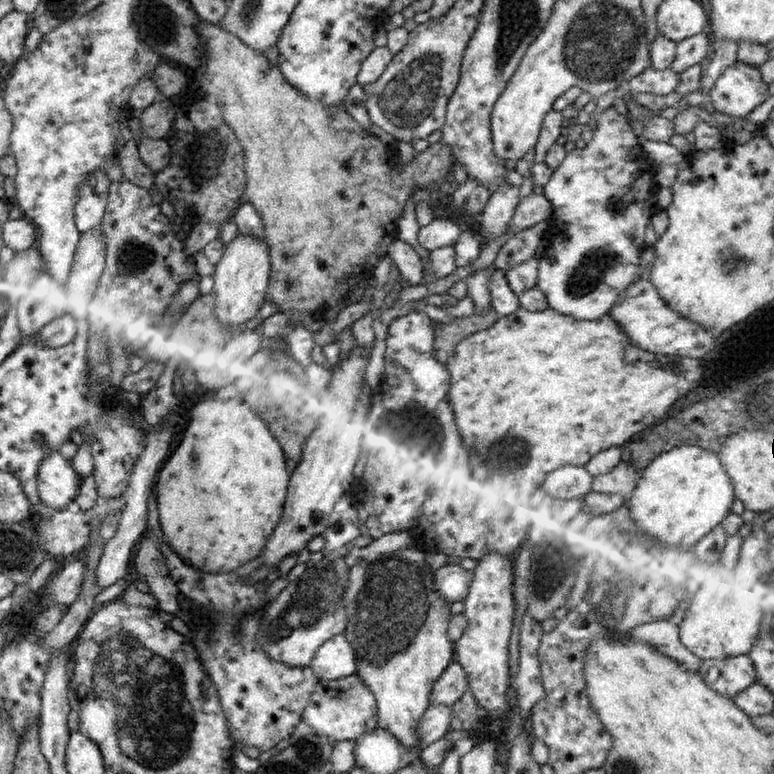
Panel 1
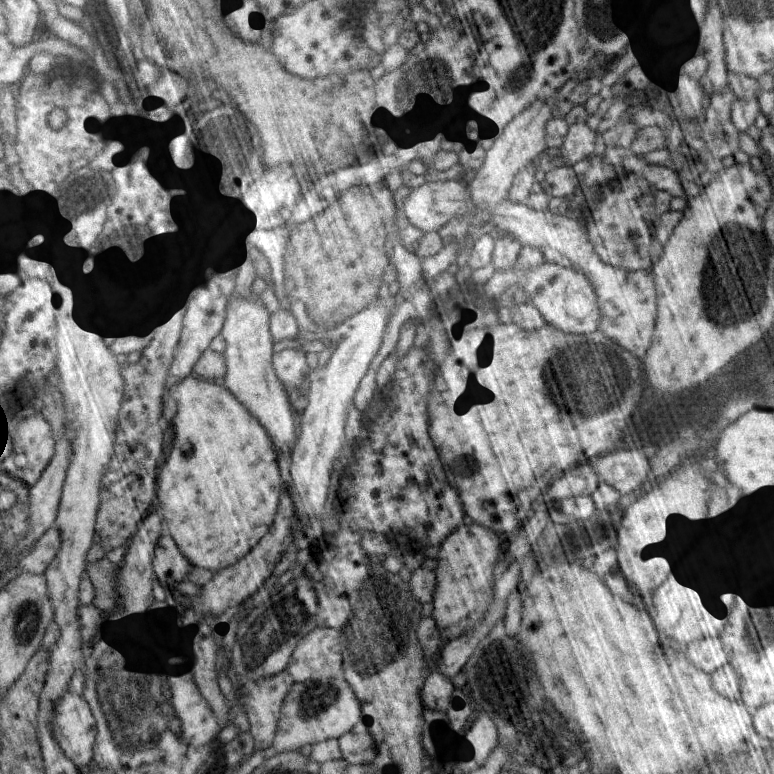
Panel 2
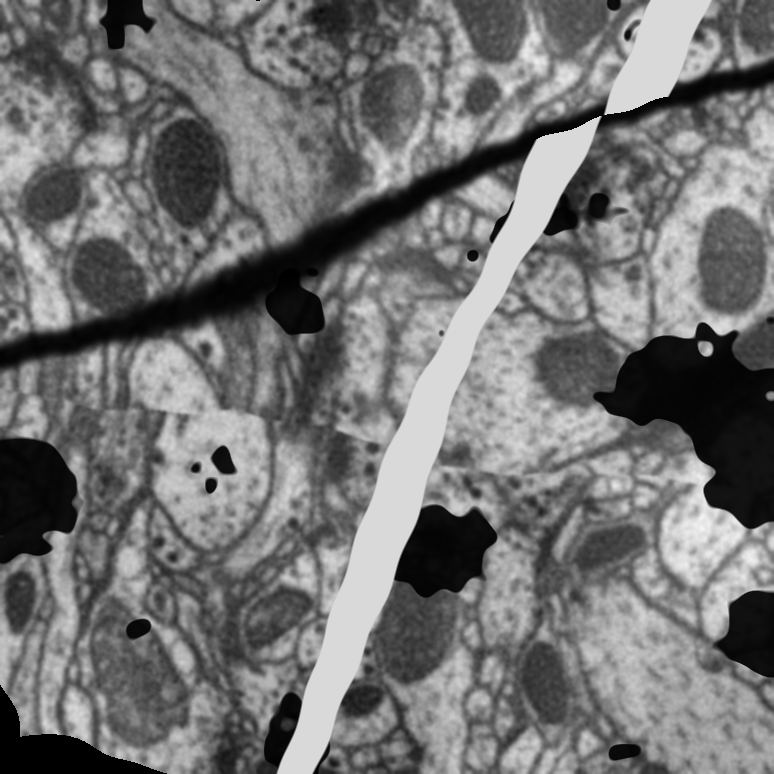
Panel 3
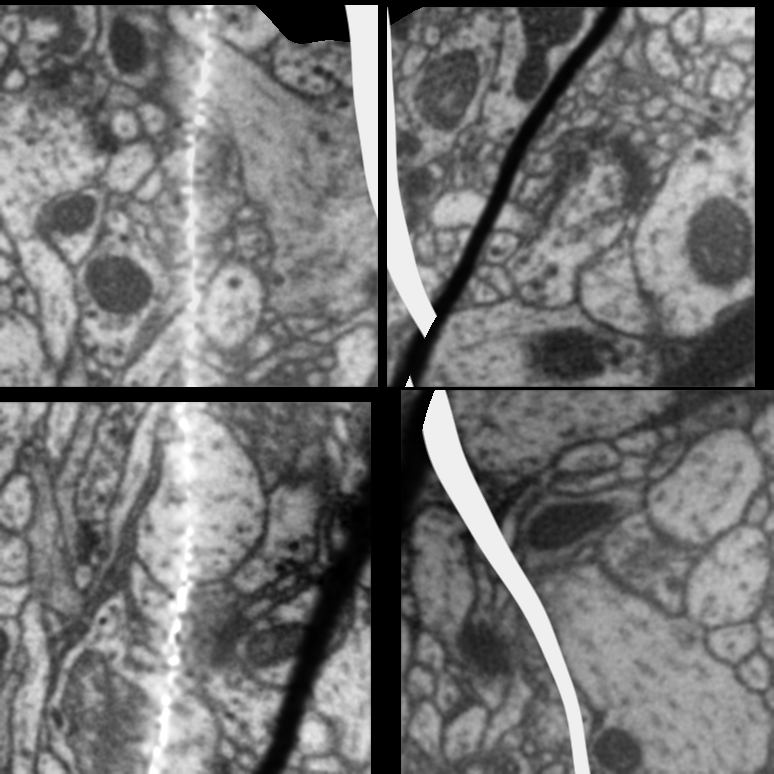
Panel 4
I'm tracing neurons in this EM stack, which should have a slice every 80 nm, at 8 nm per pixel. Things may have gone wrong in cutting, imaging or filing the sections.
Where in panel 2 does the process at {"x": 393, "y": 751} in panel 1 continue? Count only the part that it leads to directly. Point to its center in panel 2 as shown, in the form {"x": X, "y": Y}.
{"x": 358, "y": 747}

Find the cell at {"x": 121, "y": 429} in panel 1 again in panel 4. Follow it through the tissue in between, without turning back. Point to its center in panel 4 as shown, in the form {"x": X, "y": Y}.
{"x": 19, "y": 380}

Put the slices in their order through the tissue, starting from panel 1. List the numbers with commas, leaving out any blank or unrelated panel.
1, 4, 3, 2

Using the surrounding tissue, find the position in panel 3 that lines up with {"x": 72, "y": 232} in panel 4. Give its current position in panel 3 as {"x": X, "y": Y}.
{"x": 62, "y": 212}

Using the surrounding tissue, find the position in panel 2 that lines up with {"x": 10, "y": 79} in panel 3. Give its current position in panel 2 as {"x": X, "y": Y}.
{"x": 52, "y": 85}

